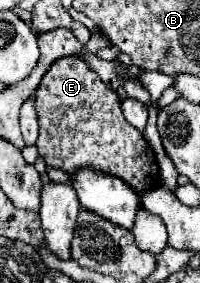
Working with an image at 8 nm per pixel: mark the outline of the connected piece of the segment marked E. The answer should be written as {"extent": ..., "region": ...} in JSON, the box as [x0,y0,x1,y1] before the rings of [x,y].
{"extent":[35,55,161,195],"region":[[[69,55],[69,57],[57,59],[49,67],[47,75],[43,75],[43,79],[35,91],[35,111],[39,115],[37,149],[39,149],[39,157],[45,161],[47,167],[67,171],[67,175],[73,175],[79,169],[101,171],[105,175],[123,179],[139,195],[161,187],[159,167],[157,167],[153,149],[143,139],[143,133],[135,131],[123,117],[119,95],[115,91],[111,91],[99,79],[99,75],[89,67],[89,63],[83,61],[79,55]]]}

